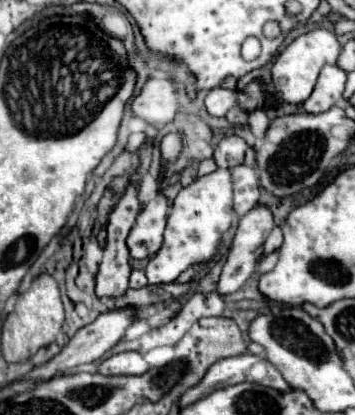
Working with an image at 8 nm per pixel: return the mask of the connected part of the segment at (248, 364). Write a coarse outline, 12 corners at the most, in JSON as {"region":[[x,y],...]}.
{"region":[[249,353],[207,369],[207,395],[243,381],[283,393],[291,385],[267,359]]}

